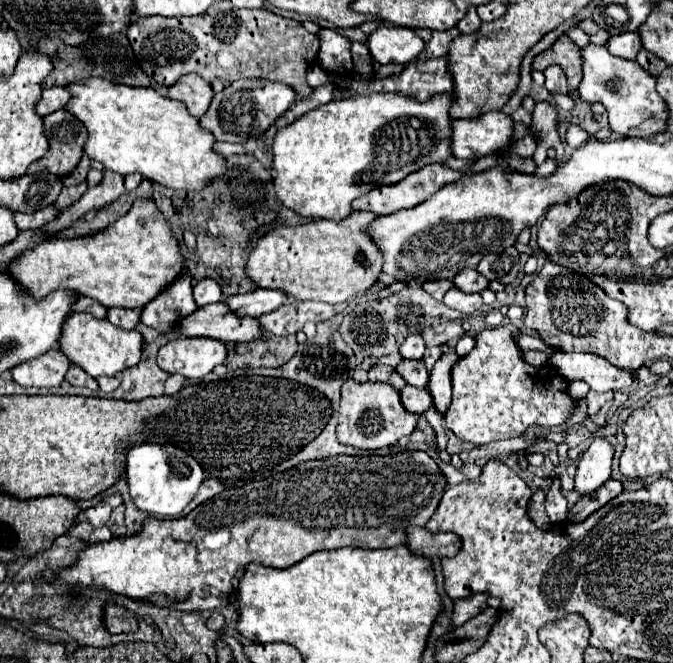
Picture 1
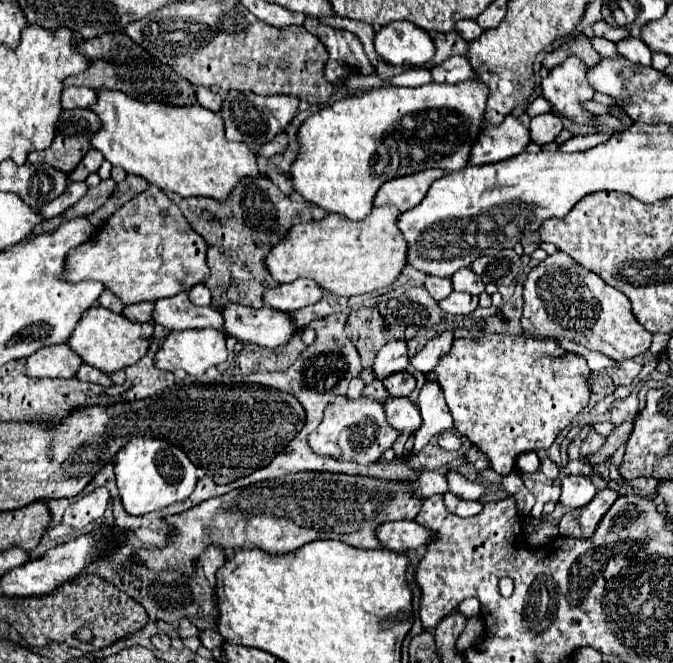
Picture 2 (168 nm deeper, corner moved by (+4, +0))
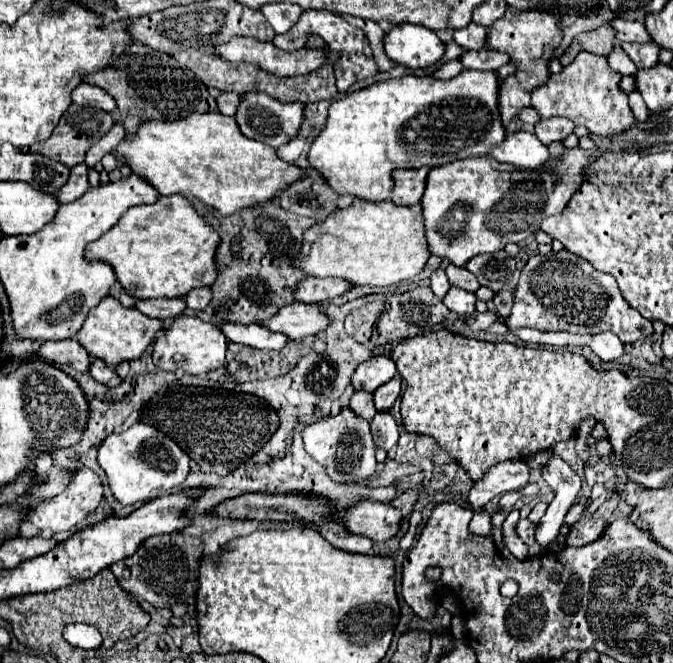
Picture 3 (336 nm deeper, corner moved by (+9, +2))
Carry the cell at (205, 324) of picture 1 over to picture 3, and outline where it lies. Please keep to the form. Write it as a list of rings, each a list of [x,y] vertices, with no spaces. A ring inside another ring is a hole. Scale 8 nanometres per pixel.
[[[295,301],[283,307],[271,319],[267,319],[267,323],[259,323],[259,325],[269,331],[283,333],[291,341],[299,341],[307,335],[319,335],[329,325],[329,319],[321,311],[321,305],[307,305]]]

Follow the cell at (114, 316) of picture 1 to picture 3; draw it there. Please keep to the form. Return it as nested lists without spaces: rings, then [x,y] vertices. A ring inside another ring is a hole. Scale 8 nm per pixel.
[[[149,299],[149,301],[139,301],[135,305],[141,313],[157,319],[169,319],[177,317],[185,311],[185,301],[183,299]]]

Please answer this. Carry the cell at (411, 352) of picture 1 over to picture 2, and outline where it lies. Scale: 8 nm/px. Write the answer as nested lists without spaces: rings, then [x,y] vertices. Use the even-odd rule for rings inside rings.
[[[392,341],[392,343],[386,343],[376,359],[374,359],[374,365],[372,365],[372,371],[376,375],[376,379],[386,379],[388,375],[392,373],[398,373],[398,371],[404,371],[408,367],[408,349],[406,349],[406,343],[404,341]]]

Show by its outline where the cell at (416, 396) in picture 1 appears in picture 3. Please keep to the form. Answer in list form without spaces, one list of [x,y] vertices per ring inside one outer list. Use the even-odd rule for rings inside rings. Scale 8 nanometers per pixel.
[[[379,411],[371,419],[371,431],[373,431],[377,447],[385,449],[385,451],[389,451],[399,439],[399,423],[395,421],[395,417],[389,411]]]

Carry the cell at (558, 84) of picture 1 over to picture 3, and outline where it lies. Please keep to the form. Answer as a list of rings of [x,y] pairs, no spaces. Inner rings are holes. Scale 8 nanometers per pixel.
[[[583,51],[573,59],[571,65],[563,67],[561,73],[549,75],[545,85],[535,87],[531,105],[539,111],[541,117],[567,117],[575,125],[583,125],[595,135],[611,137],[635,123],[635,117],[627,103],[627,95],[619,89],[619,81],[621,75],[609,67],[605,57]]]

